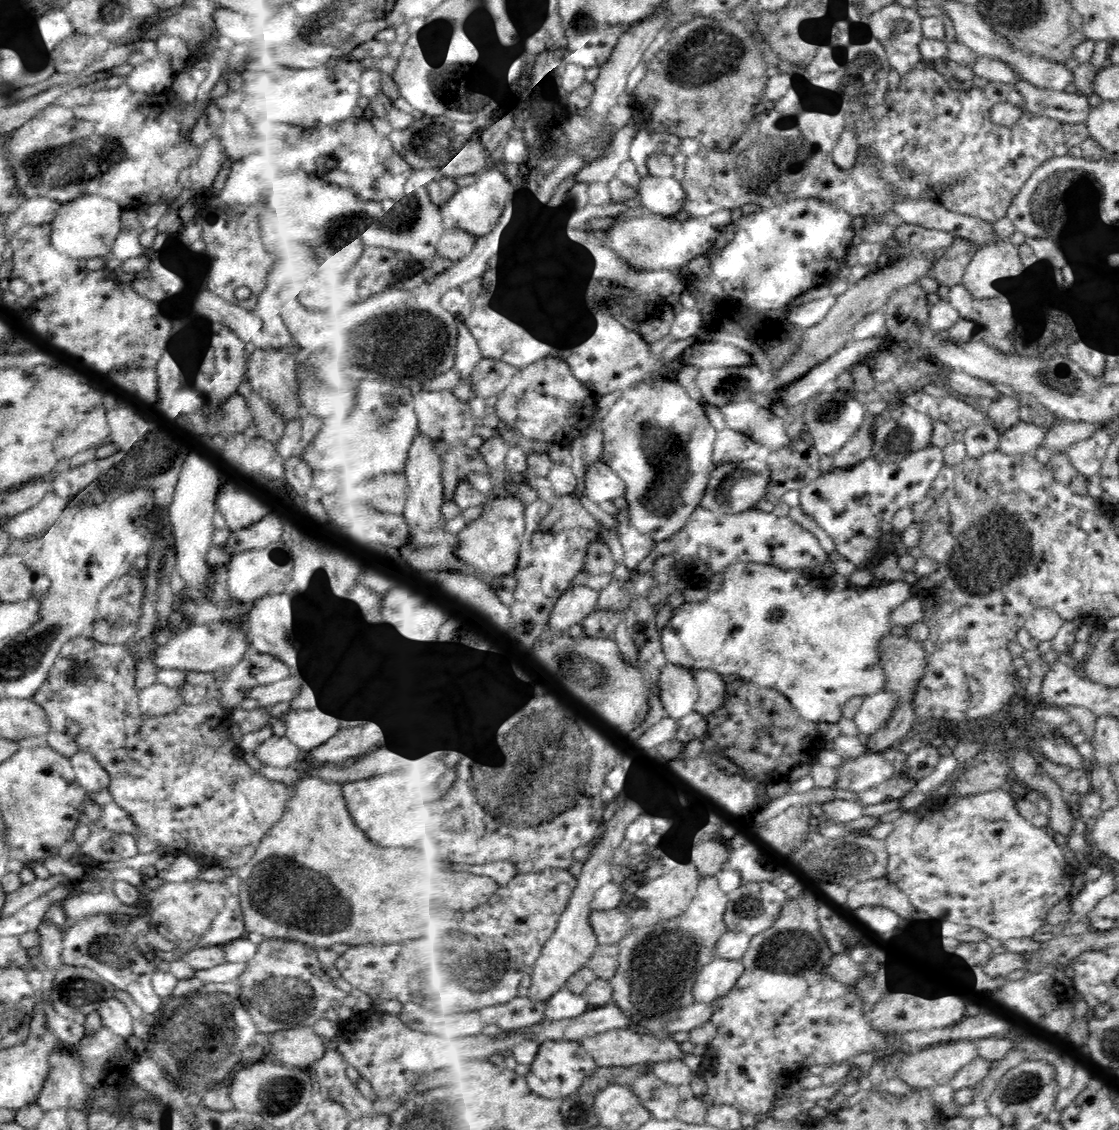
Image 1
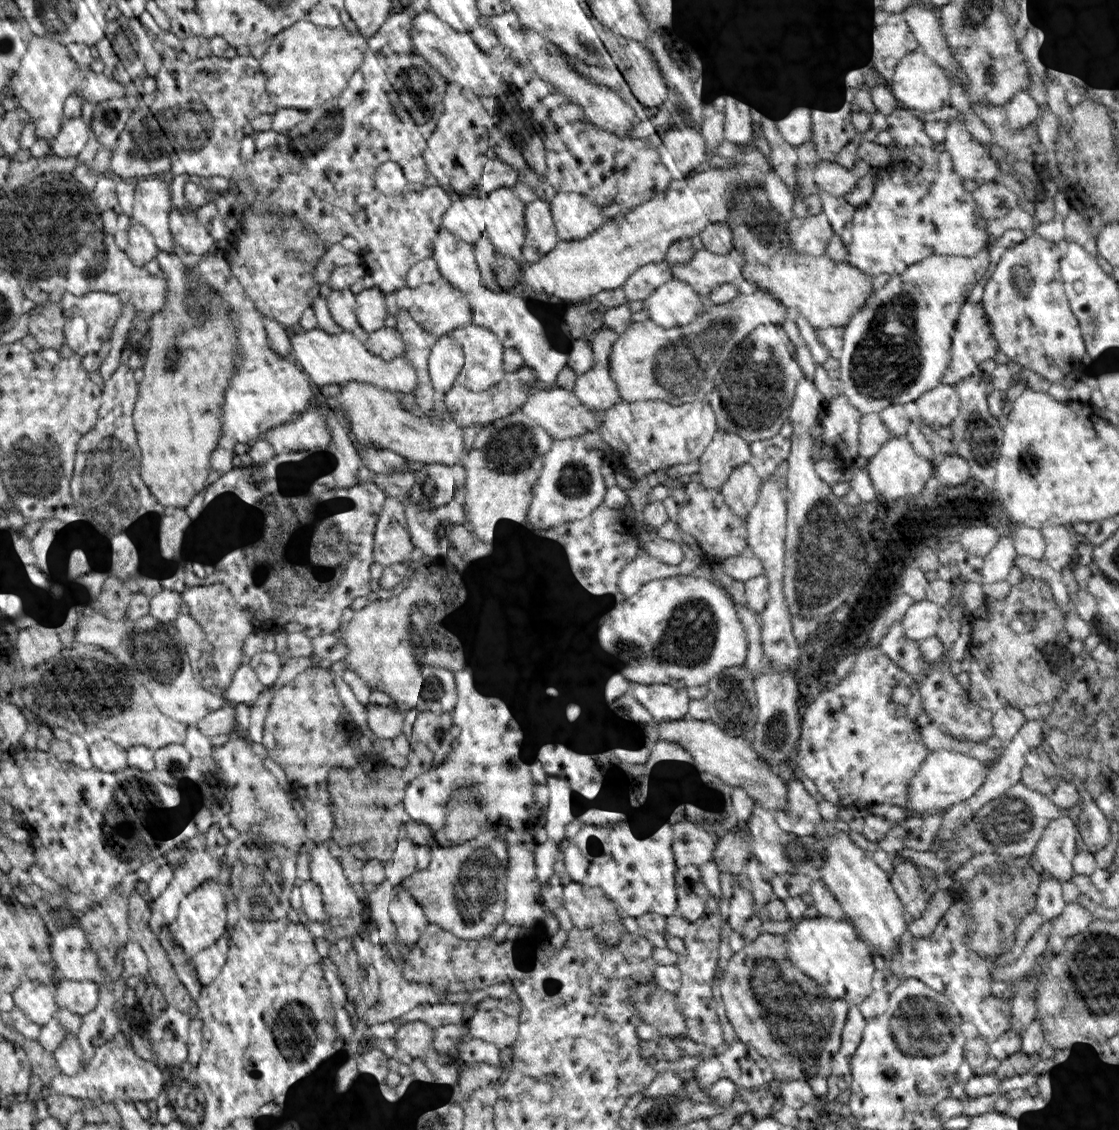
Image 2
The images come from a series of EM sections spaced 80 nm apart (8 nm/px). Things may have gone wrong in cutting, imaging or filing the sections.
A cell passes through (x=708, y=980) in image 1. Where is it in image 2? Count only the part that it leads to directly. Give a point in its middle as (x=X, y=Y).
(x=107, y=757)

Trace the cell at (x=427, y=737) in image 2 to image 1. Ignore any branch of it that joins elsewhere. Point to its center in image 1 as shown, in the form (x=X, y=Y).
(x=712, y=689)

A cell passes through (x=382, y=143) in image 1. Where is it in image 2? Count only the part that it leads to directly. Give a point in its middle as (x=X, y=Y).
(x=971, y=342)

